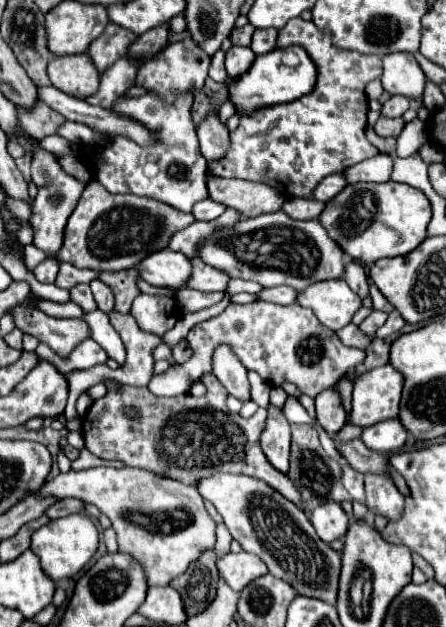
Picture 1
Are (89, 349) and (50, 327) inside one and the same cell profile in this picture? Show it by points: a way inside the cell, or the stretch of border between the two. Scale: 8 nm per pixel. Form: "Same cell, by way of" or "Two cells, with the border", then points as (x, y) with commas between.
Two cells, with the border (39, 343), (47, 344), (61, 359), (68, 359), (74, 348), (80, 345), (80, 342), (91, 337)

